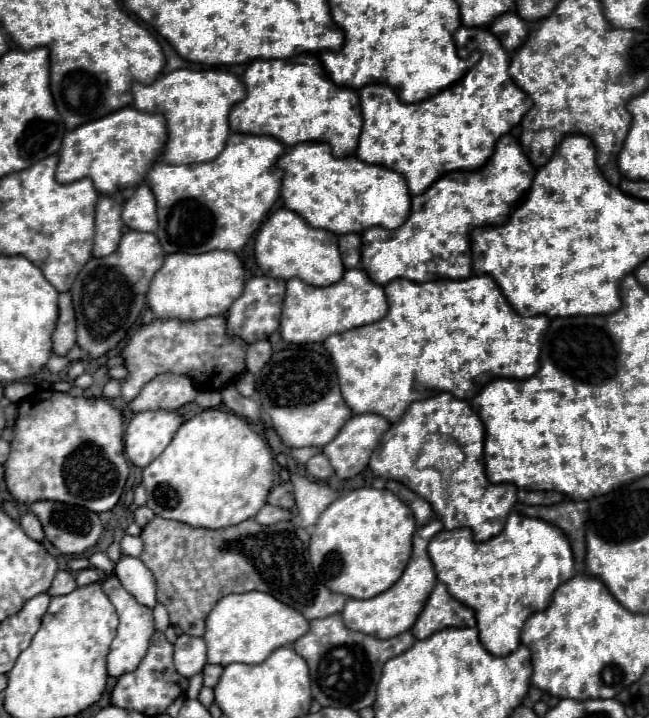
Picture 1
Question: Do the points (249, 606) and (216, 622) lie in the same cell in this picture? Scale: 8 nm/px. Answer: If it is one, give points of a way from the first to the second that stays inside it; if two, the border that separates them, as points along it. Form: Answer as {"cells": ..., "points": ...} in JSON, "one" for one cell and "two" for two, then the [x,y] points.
{"cells":"one","points":[[232,610]]}

